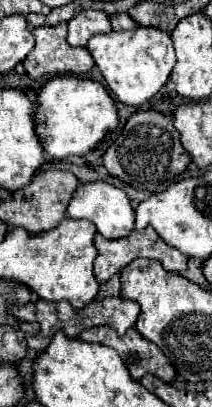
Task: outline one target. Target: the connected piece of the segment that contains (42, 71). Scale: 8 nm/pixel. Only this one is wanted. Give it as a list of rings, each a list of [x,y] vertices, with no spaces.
[[[67,24],[53,28],[33,28],[35,48],[23,60],[23,68],[31,80],[55,74],[87,74],[95,62],[87,48],[73,48],[67,44]]]

